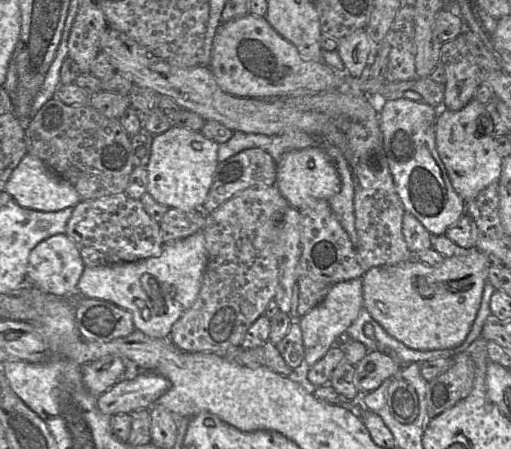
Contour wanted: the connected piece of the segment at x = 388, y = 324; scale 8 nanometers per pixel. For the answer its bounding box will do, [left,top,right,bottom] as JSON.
[361,249,491,351]

